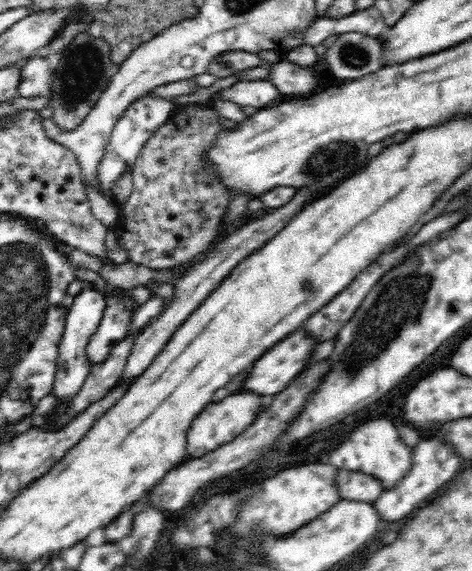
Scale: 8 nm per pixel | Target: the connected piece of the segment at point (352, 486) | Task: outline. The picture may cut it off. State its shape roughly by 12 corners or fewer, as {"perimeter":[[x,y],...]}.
{"perimeter":[[339,469],[341,499],[373,503],[383,480]]}

